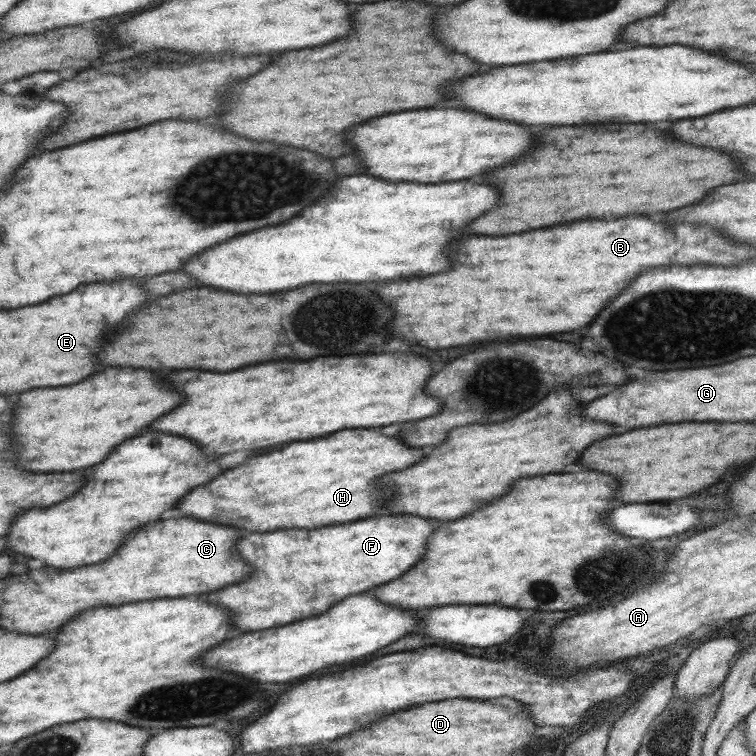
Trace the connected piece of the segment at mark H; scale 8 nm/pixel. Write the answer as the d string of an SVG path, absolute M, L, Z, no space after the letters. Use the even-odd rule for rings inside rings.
M339 430L325 438L293 442L279 452L263 454L245 466L227 470L207 486L193 488L177 508L203 522L227 524L251 532L281 528L311 530L345 524L383 510L389 492L379 492L377 480L421 458L421 448L409 448L395 436L383 436L375 430Z

